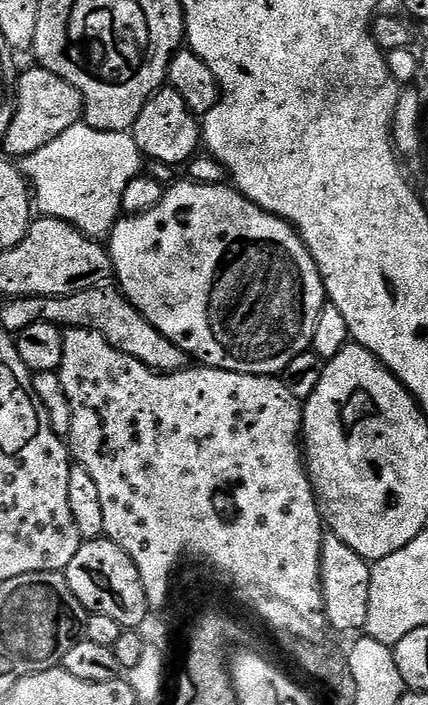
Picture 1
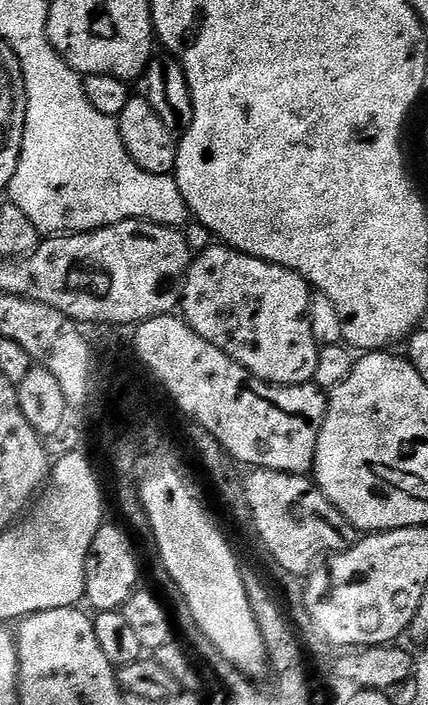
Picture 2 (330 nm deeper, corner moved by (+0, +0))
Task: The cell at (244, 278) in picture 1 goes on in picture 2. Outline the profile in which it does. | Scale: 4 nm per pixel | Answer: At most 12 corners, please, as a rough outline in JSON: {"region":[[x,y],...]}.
{"region":[[216,242],[182,316],[259,380],[315,381],[300,273]]}

